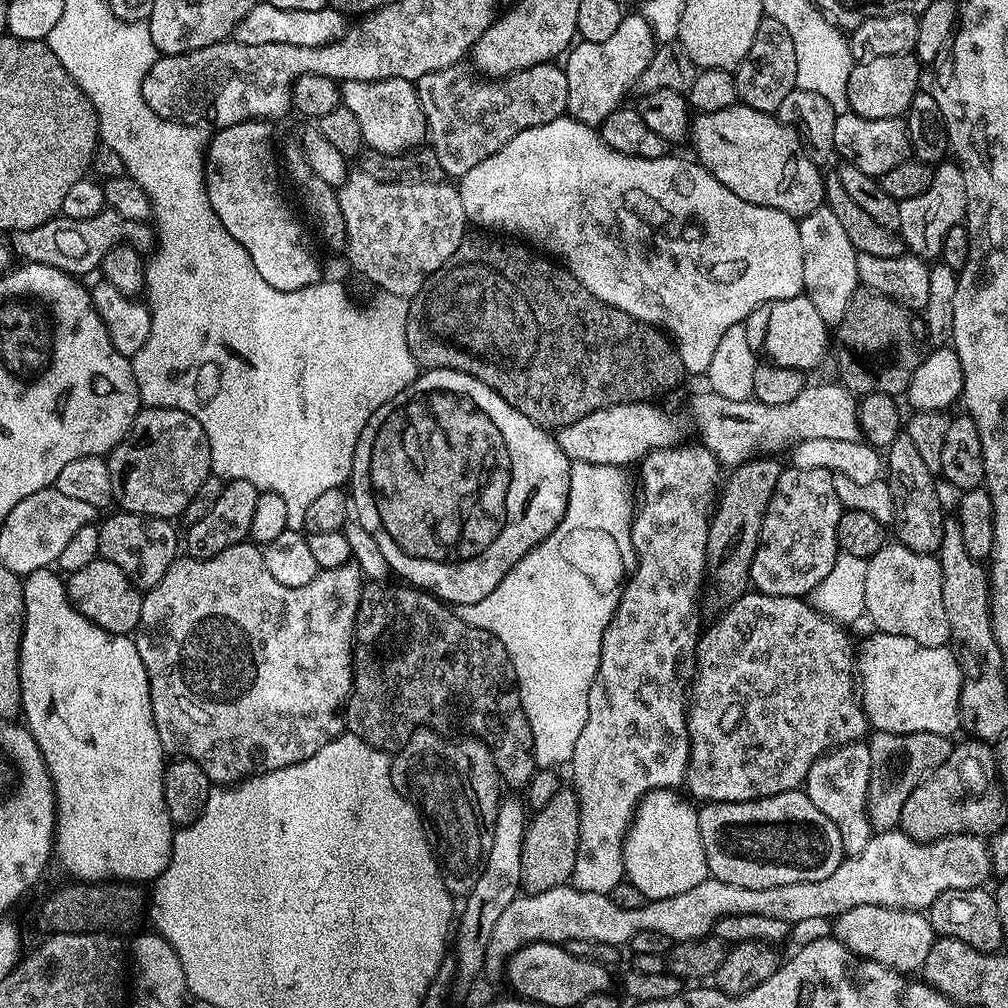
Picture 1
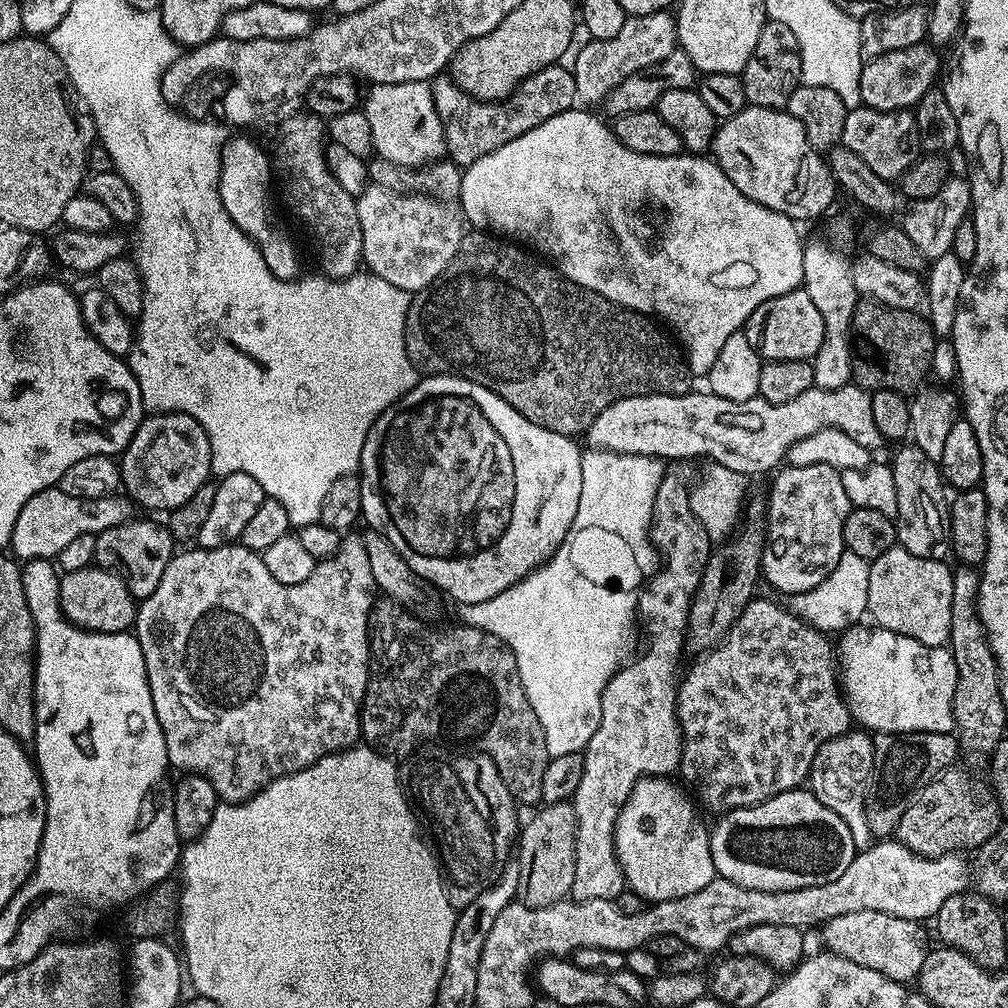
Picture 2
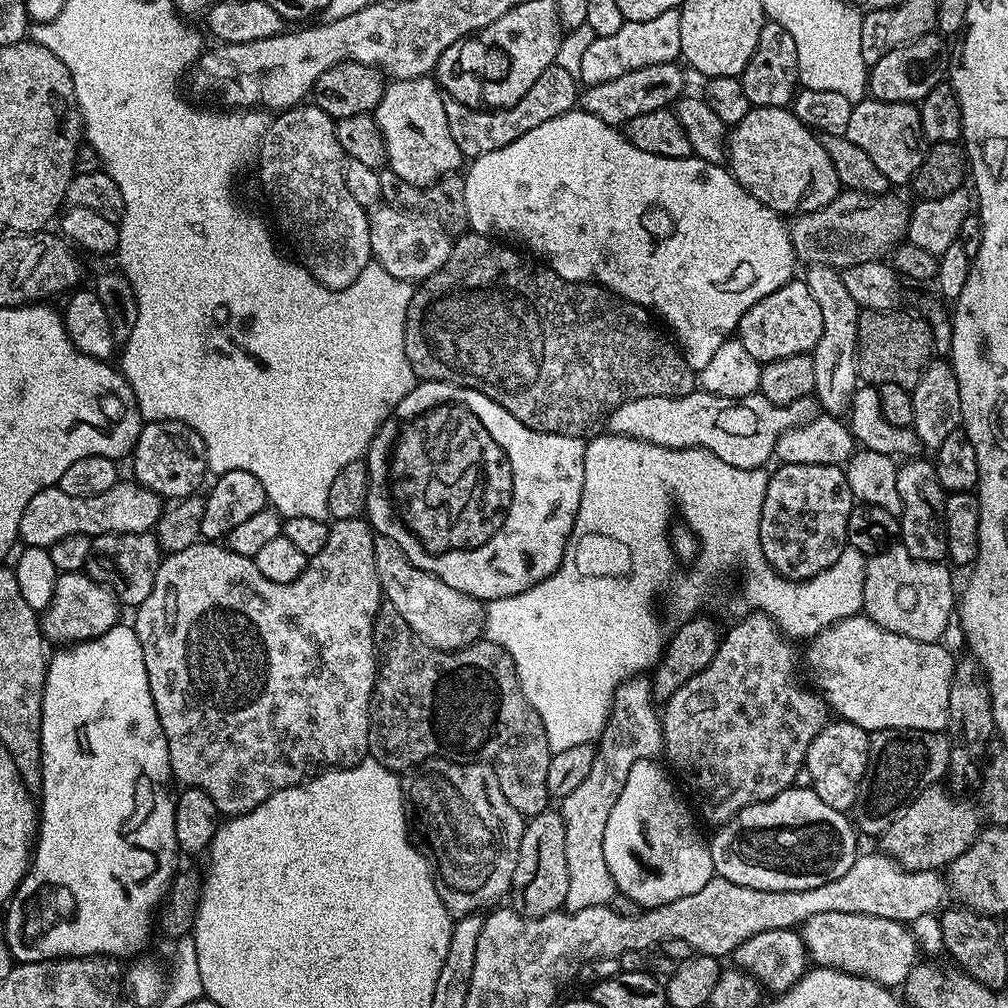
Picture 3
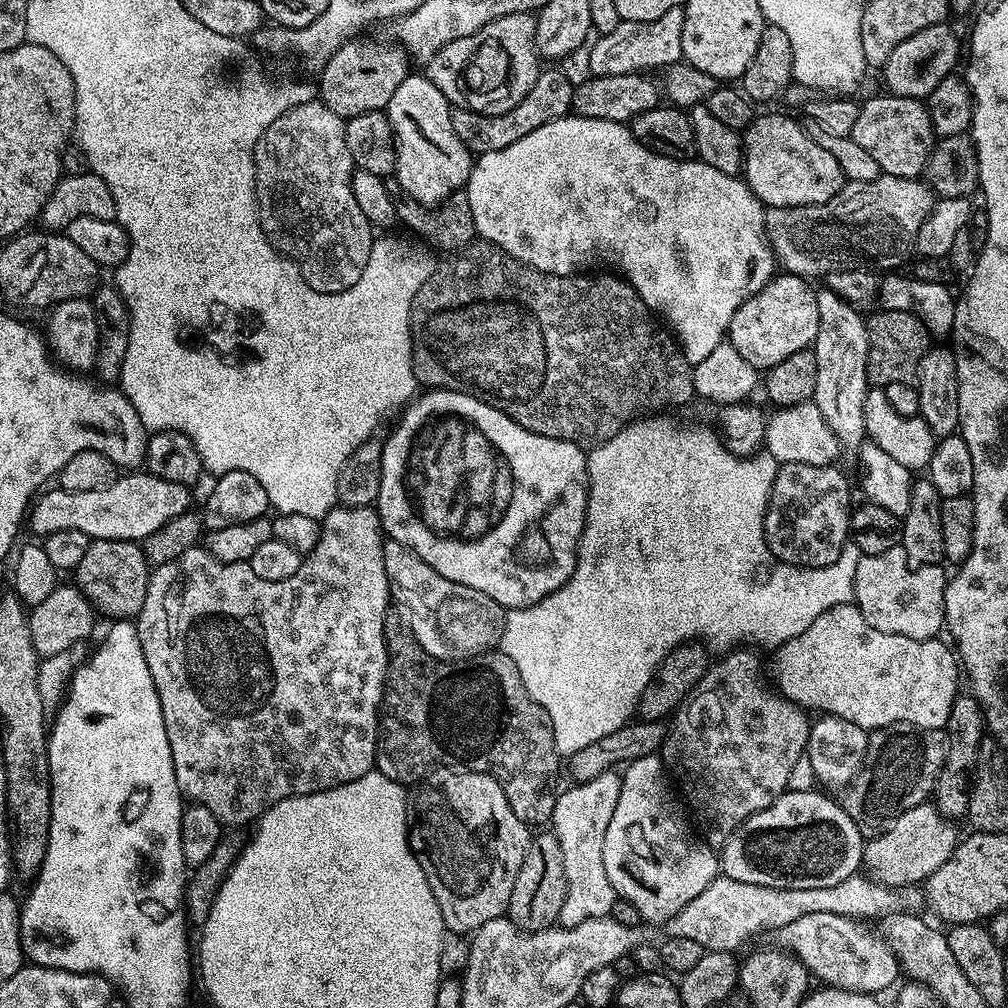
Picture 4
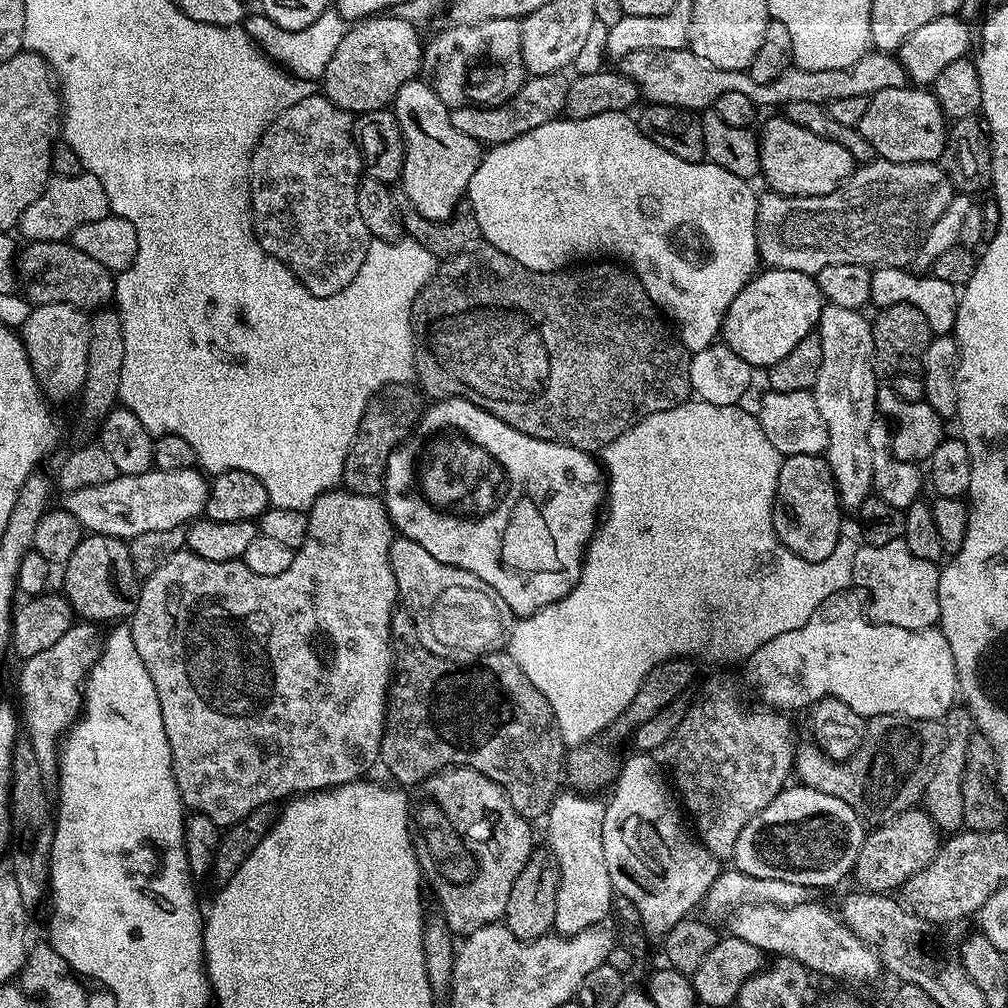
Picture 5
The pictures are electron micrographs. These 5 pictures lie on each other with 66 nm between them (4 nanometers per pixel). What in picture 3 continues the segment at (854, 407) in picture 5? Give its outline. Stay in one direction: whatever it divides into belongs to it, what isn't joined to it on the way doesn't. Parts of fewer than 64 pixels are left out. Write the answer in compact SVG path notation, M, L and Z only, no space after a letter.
M814 264L802 276L804 283L810 286L810 294L822 310L822 338L818 338L816 347L810 355L814 362L814 396L819 407L828 414L847 413L852 396L858 387L856 375L856 339L858 338L858 318L861 308L850 298L840 272L825 264Z

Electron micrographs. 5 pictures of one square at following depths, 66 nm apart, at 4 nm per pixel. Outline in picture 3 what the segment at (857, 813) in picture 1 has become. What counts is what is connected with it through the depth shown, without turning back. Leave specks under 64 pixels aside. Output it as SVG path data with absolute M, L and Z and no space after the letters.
M833 719L810 742L808 753L804 759L806 776L810 781L813 792L826 802L826 806L834 806L834 810L848 814L856 807L860 799L862 785L870 772L870 757L868 755L868 742L870 736L857 724L851 724L849 720Z

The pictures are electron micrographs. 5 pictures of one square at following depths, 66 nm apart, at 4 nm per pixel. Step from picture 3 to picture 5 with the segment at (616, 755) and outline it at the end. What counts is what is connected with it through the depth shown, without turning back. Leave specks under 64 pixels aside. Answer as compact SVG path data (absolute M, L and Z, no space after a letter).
M568 793L557 795L549 810L548 844L551 859L559 872L557 909L554 912L555 931L562 936L573 936L587 928L605 923L608 911L614 908L614 889L610 882L610 870L606 870L606 858L602 846L605 801L595 800L592 794Z

